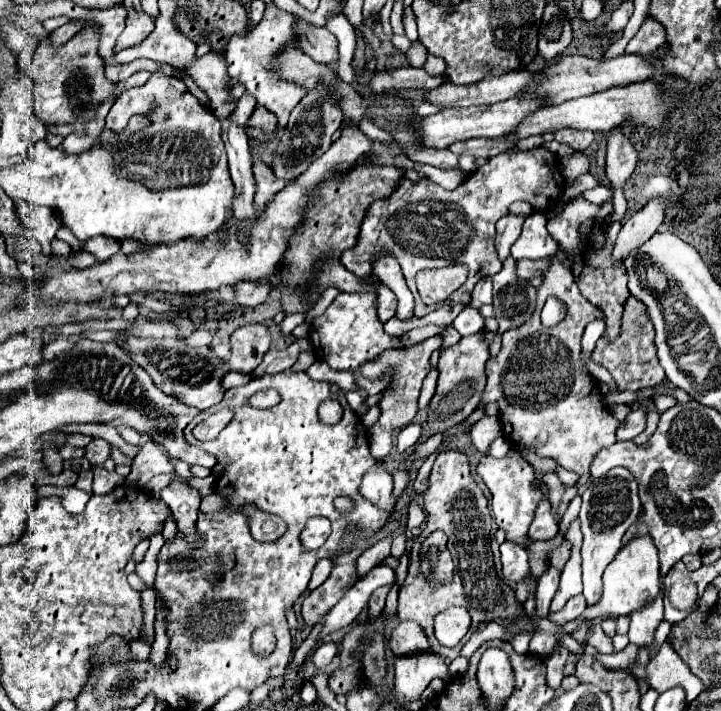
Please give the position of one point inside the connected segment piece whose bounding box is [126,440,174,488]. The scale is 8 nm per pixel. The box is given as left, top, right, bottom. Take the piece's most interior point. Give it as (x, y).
(150, 461)

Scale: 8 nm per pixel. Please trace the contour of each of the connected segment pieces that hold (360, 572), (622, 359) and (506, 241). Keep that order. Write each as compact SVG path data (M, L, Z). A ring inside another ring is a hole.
M392 536L376 542L372 548L368 548L356 562L356 576L362 578L366 576L378 562L382 562L384 558L390 556L390 542L392 542Z
M632 294L624 302L624 312L622 312L622 330L620 336L612 342L606 336L596 342L596 348L592 352L594 362L600 366L608 368L610 374L614 376L616 384L620 390L636 392L645 387L657 387L666 384L666 374L658 362L656 356L656 346L654 346L654 324L648 316L648 310L644 304L634 298Z
M508 214L498 220L498 224L496 224L496 252L498 252L500 262L504 262L510 256L510 246L520 236L522 222L524 222L524 218L514 216L514 214Z

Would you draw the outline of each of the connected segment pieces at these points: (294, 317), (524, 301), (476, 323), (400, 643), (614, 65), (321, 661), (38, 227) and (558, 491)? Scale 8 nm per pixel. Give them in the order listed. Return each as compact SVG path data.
M300 312L300 314L286 314L284 316L284 320L278 324L278 328L280 328L280 334L290 334L296 326L300 326L304 322L304 314Z
M512 256L502 270L492 276L494 284L494 318L500 322L500 332L522 326L536 308L536 288L516 276L516 260Z
M466 304L460 310L460 314L454 318L452 324L462 336L470 336L470 334L476 334L476 332L480 332L484 328L484 318L480 316L480 312L476 308Z
M402 620L402 626L396 626L388 638L388 648L400 656L408 652L422 652L428 650L428 640L424 630L414 620Z
M632 54L614 58L614 60L606 60L606 62L598 62L592 58L584 58L584 56L566 56L552 68L556 68L556 76L552 76L552 80L548 80L548 84L544 84L544 88L536 88L536 92L552 92L552 104L560 104L570 98L604 92L612 86L628 86L634 82L644 82L652 76L654 64L650 64L648 60L644 60L640 56L632 56Z
M326 642L324 646L320 646L320 648L314 652L312 660L314 660L314 664L316 664L318 668L324 668L324 666L336 656L336 652L338 652L338 644L334 644L334 642Z
M14 200L14 206L16 206L16 216L18 216L20 224L24 224L50 254L52 252L50 242L54 240L56 230L62 226L60 212L56 212L54 208L48 208L48 206L30 204L26 200Z
M545 474L542 476L542 480L546 483L547 486L550 486L550 502L552 506L551 511L554 518L558 521L559 516L557 509L565 492L565 487L556 474Z

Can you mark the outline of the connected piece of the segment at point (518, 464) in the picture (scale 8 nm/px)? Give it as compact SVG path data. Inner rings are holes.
M510 450L504 458L492 458L492 456L482 456L478 464L478 476L484 480L488 490L492 492L492 514L496 518L498 528L506 532L506 540L528 546L528 526L530 520L538 508L540 502L540 492L536 488L538 476L534 468L514 450Z

